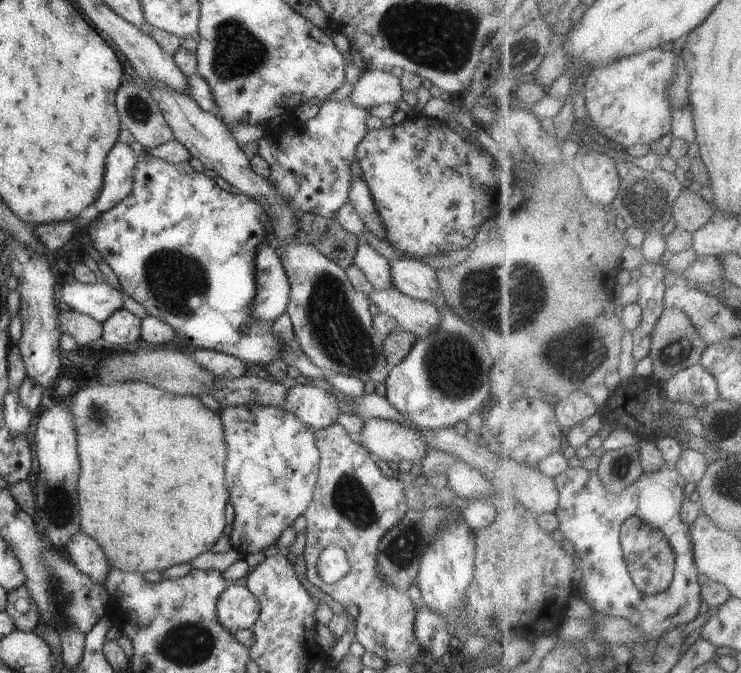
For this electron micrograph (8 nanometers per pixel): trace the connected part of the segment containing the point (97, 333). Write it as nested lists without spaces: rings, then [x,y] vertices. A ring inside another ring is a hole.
[[[61,311],[59,323],[63,334],[72,335],[76,339],[79,348],[103,338],[102,323],[94,320],[91,316],[76,311],[70,313]]]

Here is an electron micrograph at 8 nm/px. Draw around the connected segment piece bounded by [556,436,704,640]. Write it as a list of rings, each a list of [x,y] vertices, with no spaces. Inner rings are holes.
[[[665,436],[656,440],[666,458],[666,468],[660,472],[645,472],[626,492],[616,494],[606,488],[598,471],[569,468],[556,478],[561,493],[557,514],[561,531],[571,550],[579,553],[582,570],[581,587],[587,605],[601,614],[626,618],[640,626],[650,640],[662,639],[672,628],[683,627],[700,616],[703,585],[694,551],[693,526],[683,518],[683,508],[689,497],[687,479],[682,476],[677,462],[683,445],[677,438]],[[634,515],[641,516],[653,527],[662,529],[676,550],[677,575],[670,591],[646,595],[634,581],[625,558],[622,544],[624,524]]]

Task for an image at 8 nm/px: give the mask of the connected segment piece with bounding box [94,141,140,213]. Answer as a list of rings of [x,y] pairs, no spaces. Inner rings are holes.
[[[120,141],[110,149],[105,162],[102,190],[94,202],[98,212],[110,210],[131,193],[134,169],[139,158],[130,145]]]

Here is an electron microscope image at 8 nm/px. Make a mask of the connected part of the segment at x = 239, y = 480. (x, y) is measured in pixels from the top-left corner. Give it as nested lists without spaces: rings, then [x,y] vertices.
[[[228,405],[219,411],[227,446],[225,483],[234,507],[229,538],[242,556],[275,544],[312,502],[319,476],[320,452],[313,430],[282,407]]]

